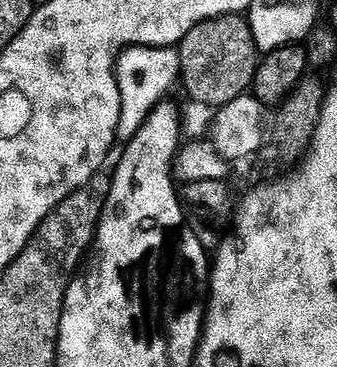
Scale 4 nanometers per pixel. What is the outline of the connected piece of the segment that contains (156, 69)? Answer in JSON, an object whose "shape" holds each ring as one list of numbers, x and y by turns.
{"shape":[[127,48,122,53,116,70,122,101,117,138,121,142,127,143,139,133,151,111,169,96,167,94,176,81,179,82,182,72,181,52,175,48]]}

